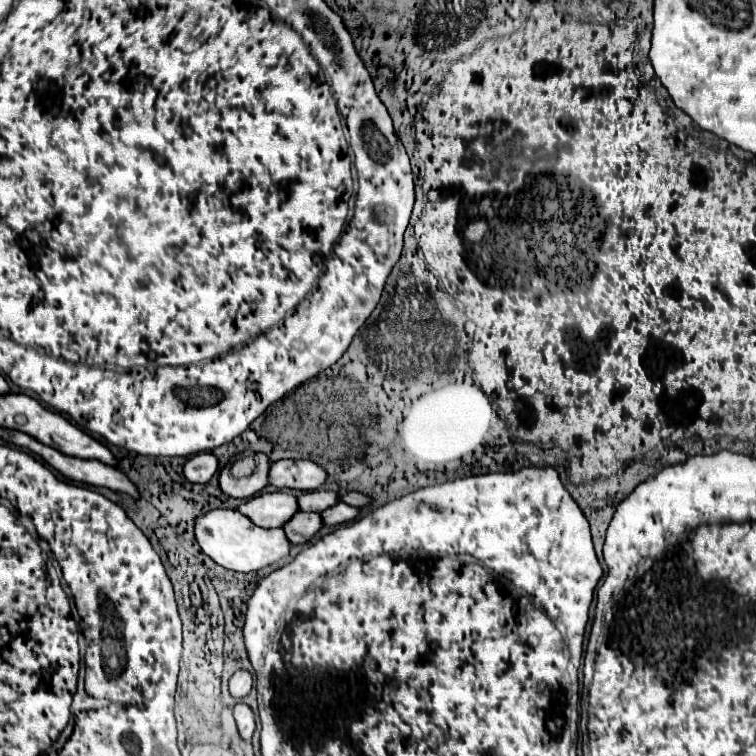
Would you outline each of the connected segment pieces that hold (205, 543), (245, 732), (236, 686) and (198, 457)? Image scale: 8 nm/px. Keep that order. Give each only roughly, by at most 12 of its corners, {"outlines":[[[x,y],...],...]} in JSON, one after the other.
{"outlines":[[[239,510],[197,518],[201,550],[233,572],[287,558],[283,528],[261,528]],[[237,702],[233,708],[243,740],[255,732],[255,714],[249,704]],[[237,670],[229,680],[235,698],[247,696],[253,686],[249,670]],[[211,452],[195,454],[183,472],[191,482],[205,484],[219,470]]]}

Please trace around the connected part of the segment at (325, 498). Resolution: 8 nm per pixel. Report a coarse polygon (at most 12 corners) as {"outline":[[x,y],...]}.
{"outline":[[315,490],[299,496],[301,510],[323,512],[339,502],[339,492]]}

